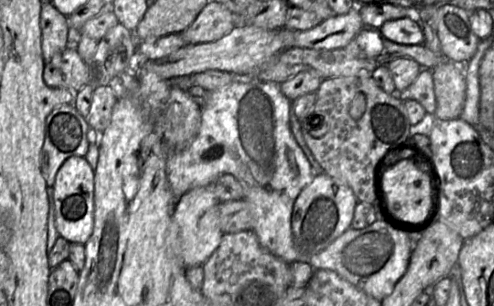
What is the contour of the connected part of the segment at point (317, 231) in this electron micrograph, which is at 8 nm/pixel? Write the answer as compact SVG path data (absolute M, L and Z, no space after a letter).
M324 172L314 175L312 182L298 195L292 211L291 229L296 249L306 256L312 256L328 247L335 239L351 228L357 203L358 200L355 194L346 184L341 183Z

